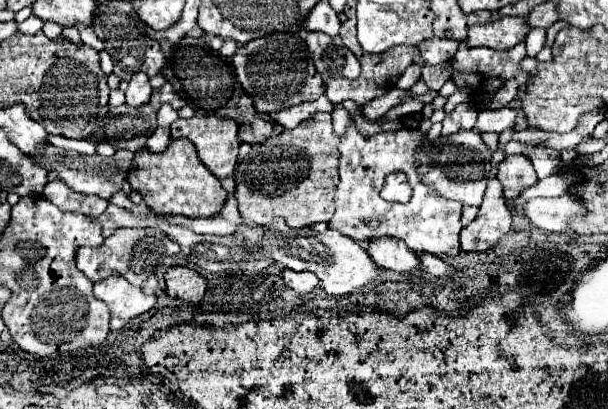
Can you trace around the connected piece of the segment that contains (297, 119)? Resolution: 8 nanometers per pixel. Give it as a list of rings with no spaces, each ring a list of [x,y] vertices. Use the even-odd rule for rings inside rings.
[[[326,95],[318,97],[316,101],[308,101],[308,103],[300,103],[300,107],[290,107],[290,109],[284,109],[284,111],[278,111],[274,113],[274,121],[280,123],[284,129],[296,129],[302,121],[310,119],[312,115],[320,113],[320,111],[326,111],[330,113],[334,109],[334,105],[328,101]]]

